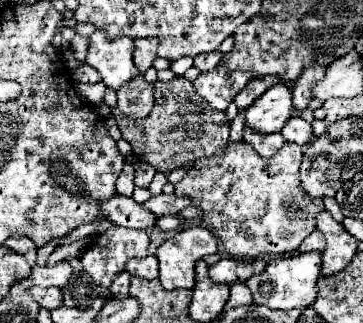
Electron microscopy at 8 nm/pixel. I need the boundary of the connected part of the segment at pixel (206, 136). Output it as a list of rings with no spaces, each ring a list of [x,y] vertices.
[[[175,77],[167,83],[155,81],[155,105],[145,121],[125,121],[125,117],[117,109],[113,117],[123,133],[123,139],[131,143],[133,153],[163,175],[169,175],[173,169],[193,159],[223,153],[229,141],[229,121],[225,113],[213,109],[185,77]]]

